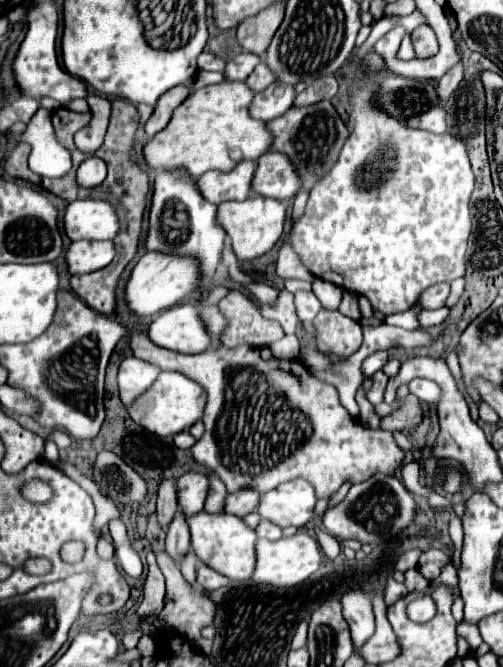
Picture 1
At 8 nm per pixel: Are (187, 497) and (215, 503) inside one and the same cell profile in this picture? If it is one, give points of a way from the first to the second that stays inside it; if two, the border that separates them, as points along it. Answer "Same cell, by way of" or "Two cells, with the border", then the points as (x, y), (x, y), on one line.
Two cells, with the border (204, 509), (210, 485), (208, 472)

